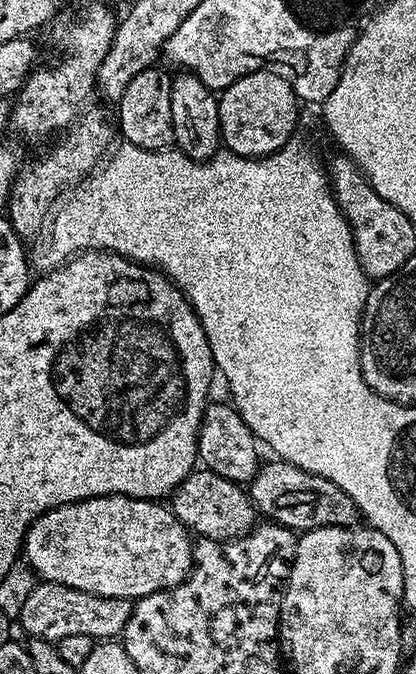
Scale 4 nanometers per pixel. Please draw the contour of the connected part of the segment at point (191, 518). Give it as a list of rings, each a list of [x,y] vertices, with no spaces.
[[[193,470],[172,493],[170,507],[189,533],[206,540],[236,540],[251,532],[258,523],[251,495],[233,480],[207,470]]]

